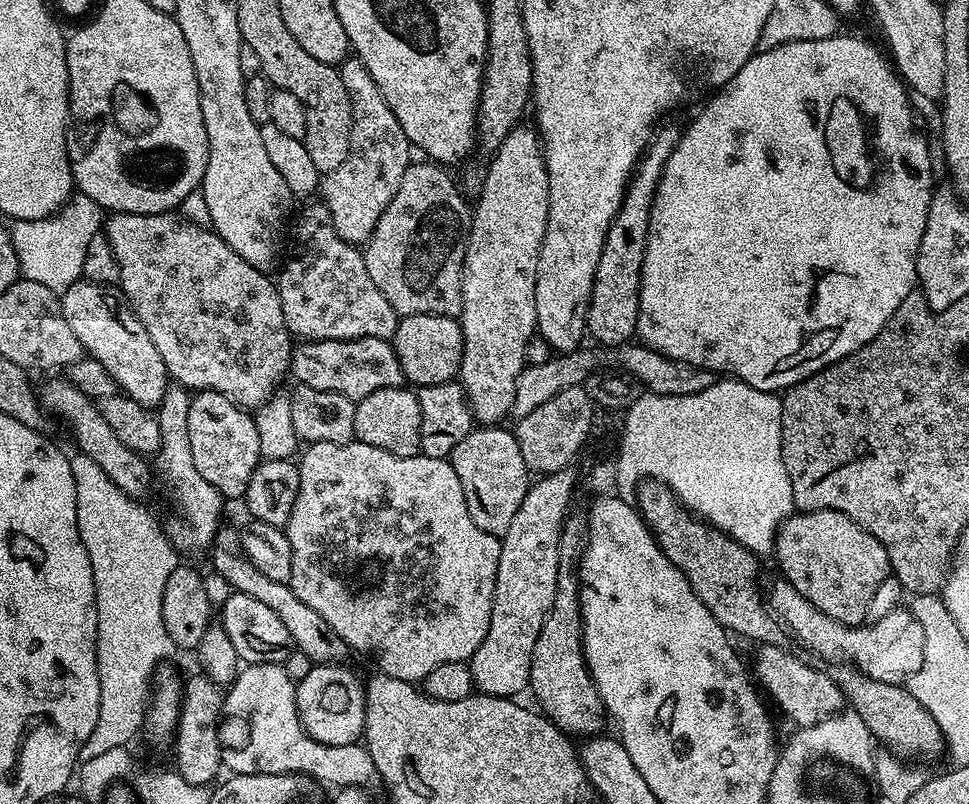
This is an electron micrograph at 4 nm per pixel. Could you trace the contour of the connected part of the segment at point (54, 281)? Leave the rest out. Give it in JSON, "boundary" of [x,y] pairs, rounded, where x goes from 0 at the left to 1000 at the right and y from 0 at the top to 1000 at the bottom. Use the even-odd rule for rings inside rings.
{"boundary":[[[80,241],[71,248],[59,267],[42,274],[11,275],[10,287],[14,311],[19,316],[22,345],[39,351],[39,356],[47,356],[47,361],[65,366],[86,345],[85,326],[89,321],[93,296],[101,292],[108,274],[108,265],[101,251]]]}

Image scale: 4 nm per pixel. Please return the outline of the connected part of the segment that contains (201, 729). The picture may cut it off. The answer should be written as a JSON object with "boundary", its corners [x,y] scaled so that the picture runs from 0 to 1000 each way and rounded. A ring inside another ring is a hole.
{"boundary":[[[209,838],[190,846],[190,872],[186,874],[186,896],[182,899],[180,917],[180,927],[182,925],[180,955],[192,974],[215,978],[228,964],[227,892],[230,883],[231,861],[228,852],[222,851],[218,843]]]}

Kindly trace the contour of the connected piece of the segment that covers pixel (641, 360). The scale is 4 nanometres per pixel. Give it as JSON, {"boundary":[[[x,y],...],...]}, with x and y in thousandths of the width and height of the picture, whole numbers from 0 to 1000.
{"boundary":[[[659,425],[611,433],[603,430],[590,438],[570,443],[568,444],[570,447],[561,450],[542,454],[531,481],[529,516],[536,521],[547,515],[551,507],[566,500],[580,485],[602,479],[608,468],[621,459],[646,463],[655,469],[668,486],[684,493],[707,493],[708,490],[723,489],[724,485],[739,478],[741,471],[740,464],[731,458],[712,456],[708,451],[687,447],[686,443]]]}

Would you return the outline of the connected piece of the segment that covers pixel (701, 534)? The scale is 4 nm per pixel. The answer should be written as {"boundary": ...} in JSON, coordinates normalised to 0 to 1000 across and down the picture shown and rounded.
{"boundary":[[[666,596],[655,608],[654,627],[665,643],[669,658],[677,668],[678,679],[703,709],[708,724],[712,724],[716,739],[720,739],[729,759],[737,764],[737,769],[747,782],[755,789],[761,786],[762,790],[784,801],[805,801],[808,797],[810,782],[786,750],[785,733],[784,736],[780,733],[782,694],[779,688],[736,657],[730,648],[715,642],[682,597]]]}

